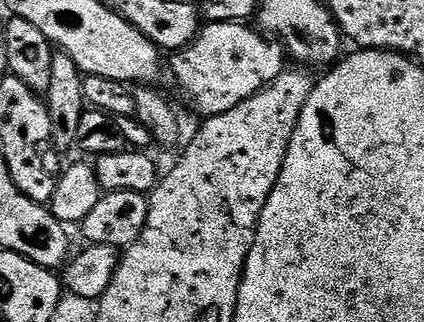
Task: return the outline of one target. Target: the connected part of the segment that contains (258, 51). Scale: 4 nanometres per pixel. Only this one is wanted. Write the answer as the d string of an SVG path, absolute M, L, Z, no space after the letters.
M243 21L234 23L207 23L200 26L199 35L188 47L174 52L171 75L183 95L200 111L210 117L229 113L241 101L264 91L285 70L285 48L282 43L268 37L262 30Z

